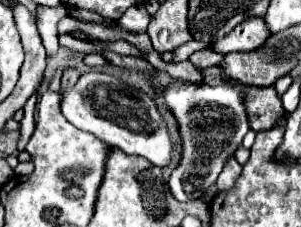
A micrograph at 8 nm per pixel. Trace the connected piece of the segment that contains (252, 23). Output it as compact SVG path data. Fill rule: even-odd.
M248 18L240 22L230 34L216 40L212 48L220 54L234 52L234 50L236 52L254 50L254 48L260 48L268 36L270 36L270 30L266 30L264 18Z

